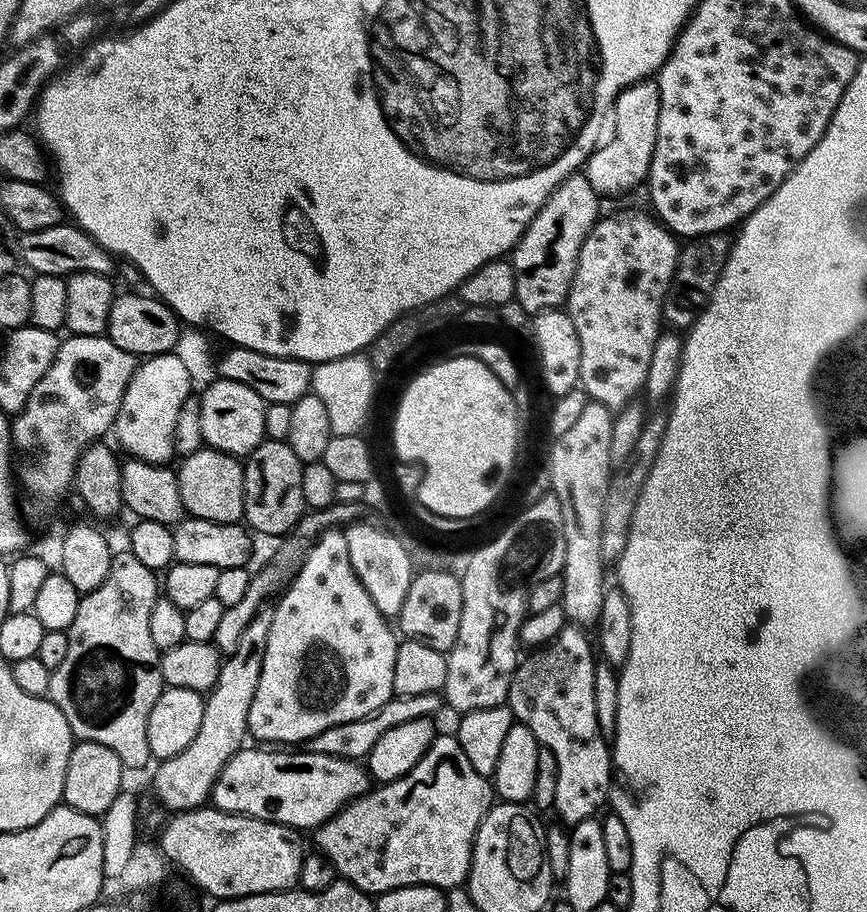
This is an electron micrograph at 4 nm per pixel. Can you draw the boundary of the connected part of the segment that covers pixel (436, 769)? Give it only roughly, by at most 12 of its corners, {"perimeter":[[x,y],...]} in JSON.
{"perimeter":[[440,734],[316,828],[369,894],[468,879],[493,781]]}

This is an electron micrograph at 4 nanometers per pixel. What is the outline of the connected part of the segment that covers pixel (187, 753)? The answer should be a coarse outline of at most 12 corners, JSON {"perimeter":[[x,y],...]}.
{"perimeter":[[271,615],[223,657],[194,742],[155,765],[175,814],[205,807],[245,747]]}

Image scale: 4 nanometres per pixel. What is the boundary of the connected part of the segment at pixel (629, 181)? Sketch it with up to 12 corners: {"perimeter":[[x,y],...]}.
{"perimeter":[[649,78],[620,92],[618,131],[583,175],[606,198],[647,179],[660,91]]}

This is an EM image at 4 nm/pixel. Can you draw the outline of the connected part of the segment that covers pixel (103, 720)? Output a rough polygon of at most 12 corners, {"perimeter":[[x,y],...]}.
{"perimeter":[[117,551],[47,699],[77,741],[153,759],[158,576]]}

